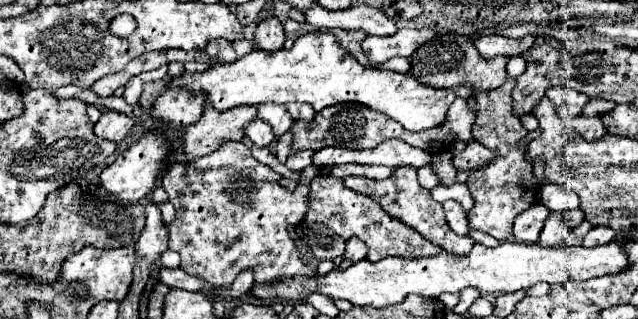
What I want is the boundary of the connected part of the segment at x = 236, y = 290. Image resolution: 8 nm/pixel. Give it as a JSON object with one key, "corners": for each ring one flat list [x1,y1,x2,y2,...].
{"corners":[[244,269,236,275,236,281,232,283,232,287,228,289,212,289,218,297,224,297,224,299,236,299,236,297,242,297,246,295,254,285,254,271,252,269]]}

